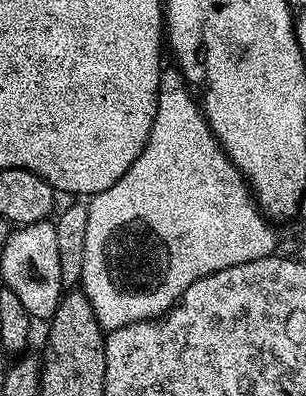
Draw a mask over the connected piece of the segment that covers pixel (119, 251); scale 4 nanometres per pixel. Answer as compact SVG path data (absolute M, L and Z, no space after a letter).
M166 68L163 69L162 79L158 85L158 99L156 100L156 116L152 120L152 132L148 136L148 140L144 144L144 148L140 152L140 156L132 164L132 168L128 168L128 172L124 176L120 176L120 180L116 180L116 184L112 184L112 188L104 188L104 192L93 195L89 199L88 205L86 206L88 212L88 228L84 228L84 268L82 269L82 281L80 283L80 289L83 290L88 296L88 300L92 304L92 308L96 312L96 320L102 325L103 331L109 332L120 328L124 324L132 324L133 322L148 322L152 318L160 318L162 315L168 313L171 308L174 307L174 303L181 299L182 294L189 286L192 285L198 278L208 276L212 272L217 270L223 270L224 268L232 268L236 264L244 264L245 262L251 262L252 260L260 260L261 258L271 257L275 253L274 245L277 244L278 238L274 235L274 230L271 223L268 221L265 214L262 213L258 208L257 201L250 189L246 185L245 178L242 177L242 173L232 164L232 160L222 151L222 146L218 143L217 138L210 131L210 125L206 122L205 116L202 114L202 107L195 95L192 93L191 87L186 85L185 78L182 77L181 70L177 68Z

